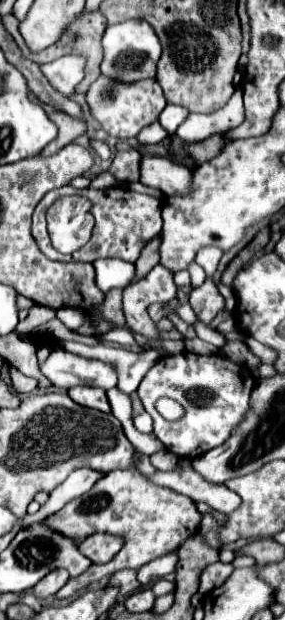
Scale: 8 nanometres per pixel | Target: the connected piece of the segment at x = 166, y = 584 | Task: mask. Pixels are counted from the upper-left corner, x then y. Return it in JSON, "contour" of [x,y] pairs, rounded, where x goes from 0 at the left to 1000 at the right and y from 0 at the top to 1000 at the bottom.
{"contour":[[[554,934],[554,937],[540,937],[533,940],[533,956],[547,960],[547,963],[561,963],[561,960],[582,960],[582,956],[604,956],[611,953],[611,940],[604,937],[589,937],[589,934]]]}

